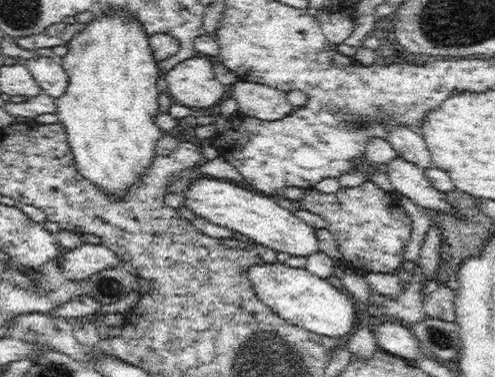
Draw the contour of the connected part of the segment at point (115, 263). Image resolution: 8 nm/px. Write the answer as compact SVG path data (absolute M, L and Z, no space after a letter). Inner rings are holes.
M83 243L62 255L64 262L60 271L64 279L69 281L89 279L93 274L105 268L119 268L120 263L124 261L119 259L104 243Z

